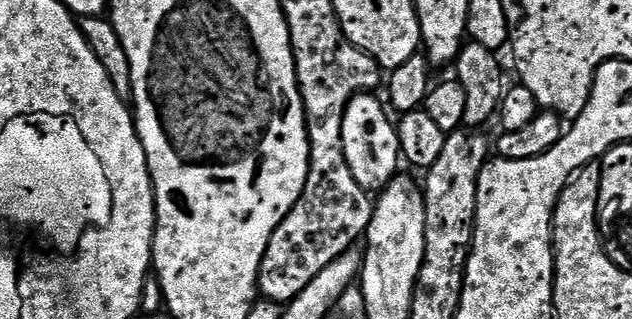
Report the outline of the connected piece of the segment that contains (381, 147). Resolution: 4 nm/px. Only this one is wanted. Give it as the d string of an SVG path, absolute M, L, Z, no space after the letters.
M361 92L353 96L342 120L342 144L346 152L346 164L354 172L354 180L366 191L379 192L392 183L397 177L399 166L402 166L399 129L388 119L389 111L385 103L375 98L375 93Z

